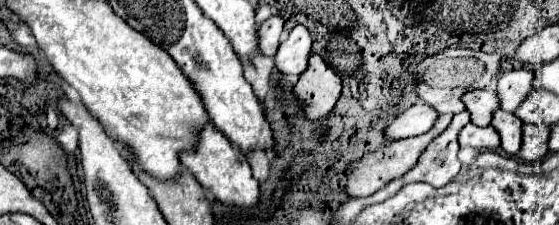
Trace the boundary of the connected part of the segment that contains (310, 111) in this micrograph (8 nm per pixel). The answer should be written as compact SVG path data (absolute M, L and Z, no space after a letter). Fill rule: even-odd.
M312 54L306 72L302 72L294 84L294 96L300 102L306 118L324 120L334 108L340 96L340 88L340 76L328 68L318 54Z

